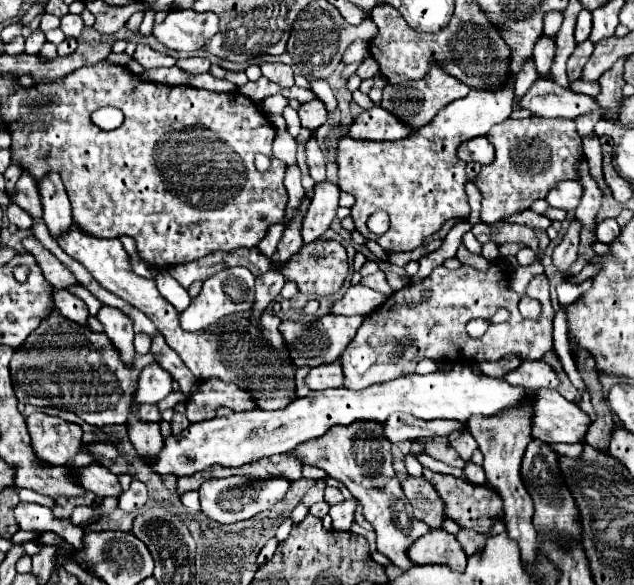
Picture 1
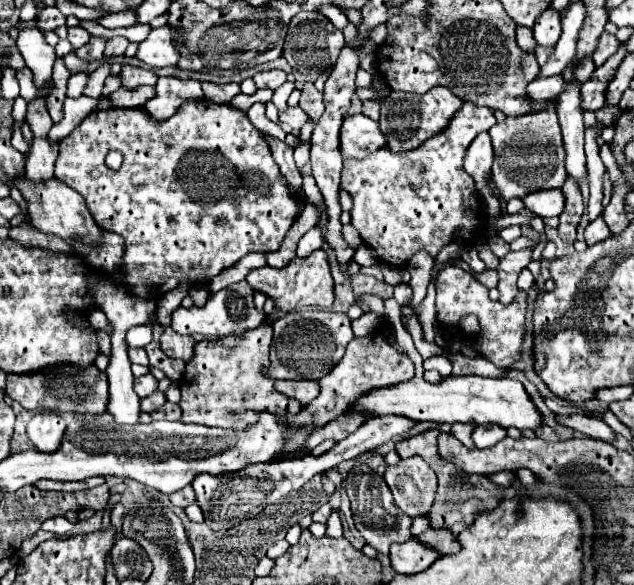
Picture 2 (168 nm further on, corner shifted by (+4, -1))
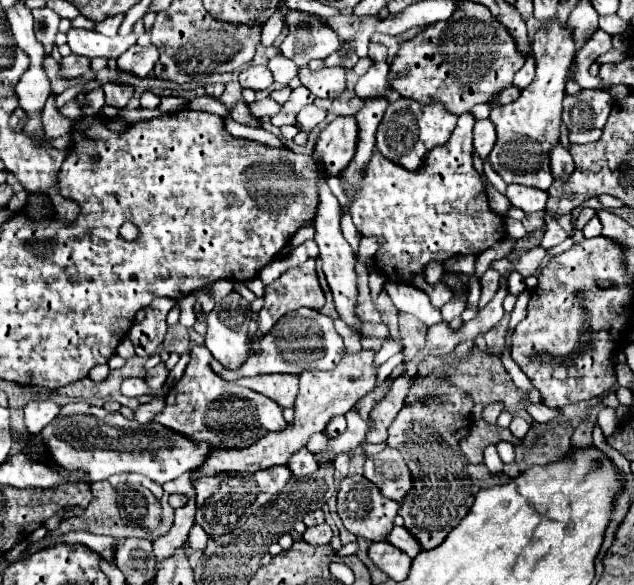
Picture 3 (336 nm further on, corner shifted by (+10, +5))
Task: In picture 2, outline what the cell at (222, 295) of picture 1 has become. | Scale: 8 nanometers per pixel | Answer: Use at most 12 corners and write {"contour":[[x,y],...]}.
{"contour":[[242,280],[172,314],[178,334],[220,340],[264,322]]}

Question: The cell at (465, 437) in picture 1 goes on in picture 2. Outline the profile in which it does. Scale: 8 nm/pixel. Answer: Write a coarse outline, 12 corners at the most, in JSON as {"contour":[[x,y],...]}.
{"contour":[[478,426],[472,440],[490,448],[506,436],[500,426]]}

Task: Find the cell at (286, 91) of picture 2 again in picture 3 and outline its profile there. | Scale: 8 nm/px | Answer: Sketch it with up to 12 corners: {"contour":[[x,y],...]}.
{"contour":[[276,54],[268,68],[276,84],[290,84],[298,74],[292,60]]}

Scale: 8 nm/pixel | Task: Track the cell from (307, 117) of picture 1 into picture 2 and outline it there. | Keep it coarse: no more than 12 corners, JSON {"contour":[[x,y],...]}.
{"contour":[[302,108],[278,112],[280,124],[300,130],[308,114]]}

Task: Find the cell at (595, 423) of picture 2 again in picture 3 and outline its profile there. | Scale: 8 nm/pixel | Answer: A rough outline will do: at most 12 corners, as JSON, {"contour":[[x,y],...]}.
{"contour":[[530,404],[528,414],[536,422],[552,422],[558,408]]}

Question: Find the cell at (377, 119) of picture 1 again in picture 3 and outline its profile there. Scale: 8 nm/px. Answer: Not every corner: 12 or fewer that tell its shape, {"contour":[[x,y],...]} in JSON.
{"contour":[[338,116],[318,136],[328,176],[340,174],[356,154],[358,122]]}

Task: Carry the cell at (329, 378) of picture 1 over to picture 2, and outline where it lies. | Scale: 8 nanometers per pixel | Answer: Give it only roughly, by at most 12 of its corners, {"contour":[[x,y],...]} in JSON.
{"contour":[[278,380],[274,388],[302,406],[318,396],[316,380]]}

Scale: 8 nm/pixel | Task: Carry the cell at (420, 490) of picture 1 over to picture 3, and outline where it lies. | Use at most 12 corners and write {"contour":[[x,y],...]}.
{"contour":[[398,450],[364,462],[364,476],[386,498],[404,500],[414,476]]}

